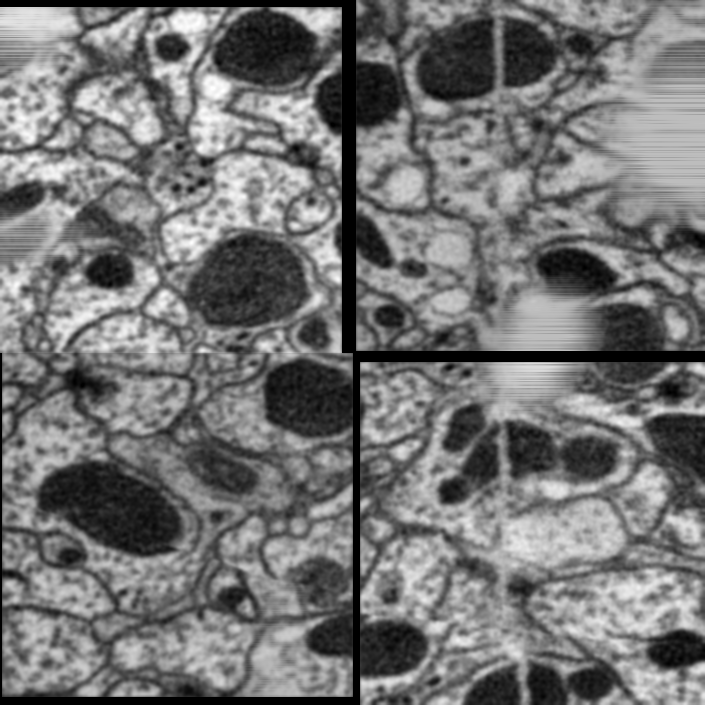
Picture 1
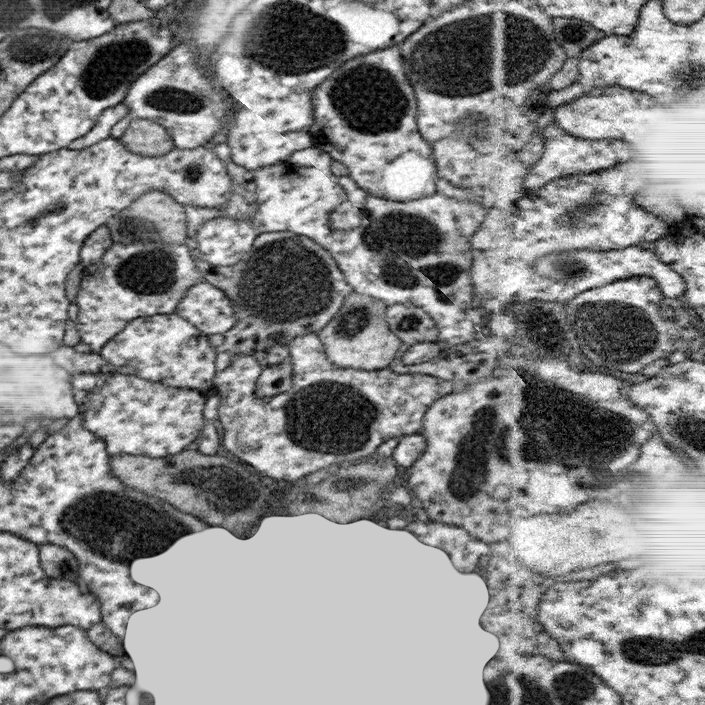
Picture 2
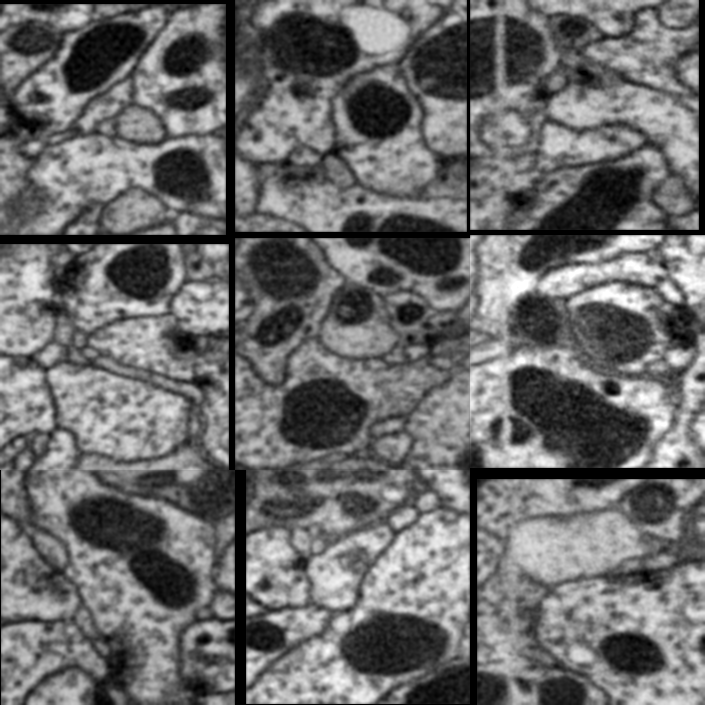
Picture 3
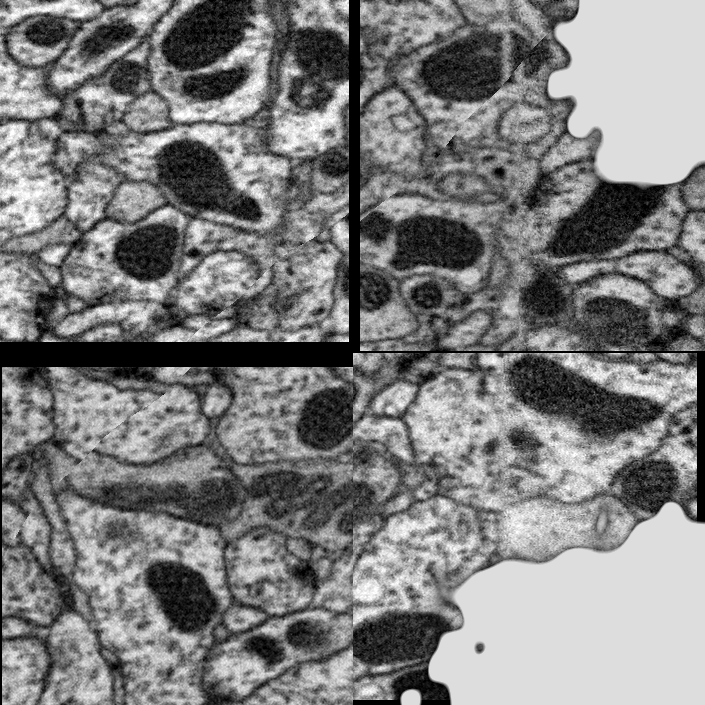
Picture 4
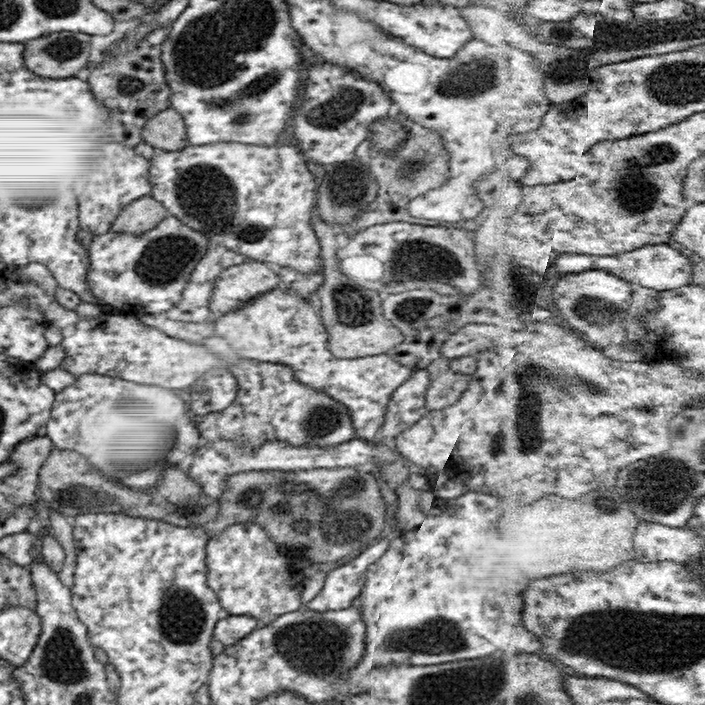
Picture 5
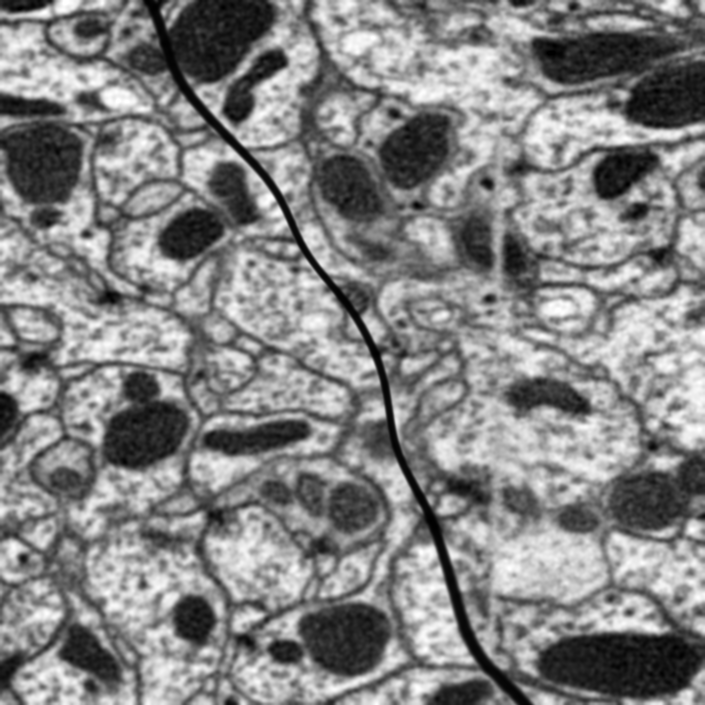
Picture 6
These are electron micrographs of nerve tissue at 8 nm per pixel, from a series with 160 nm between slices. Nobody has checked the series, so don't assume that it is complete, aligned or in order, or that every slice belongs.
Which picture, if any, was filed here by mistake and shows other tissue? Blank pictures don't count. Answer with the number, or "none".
none

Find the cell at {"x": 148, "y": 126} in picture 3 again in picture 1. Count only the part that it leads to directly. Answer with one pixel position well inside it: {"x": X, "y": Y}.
{"x": 103, "y": 141}

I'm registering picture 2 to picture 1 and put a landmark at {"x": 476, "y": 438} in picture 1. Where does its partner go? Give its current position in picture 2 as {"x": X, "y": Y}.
{"x": 488, "y": 439}

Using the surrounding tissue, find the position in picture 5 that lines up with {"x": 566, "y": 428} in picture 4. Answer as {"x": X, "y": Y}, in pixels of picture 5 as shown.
{"x": 573, "y": 427}

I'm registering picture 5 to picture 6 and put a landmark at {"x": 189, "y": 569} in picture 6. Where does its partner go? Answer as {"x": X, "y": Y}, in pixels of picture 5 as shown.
{"x": 179, "y": 585}

